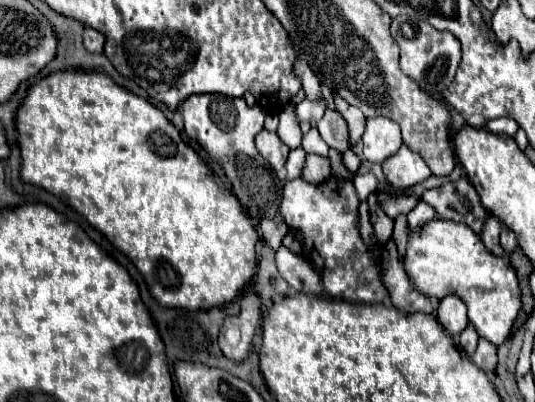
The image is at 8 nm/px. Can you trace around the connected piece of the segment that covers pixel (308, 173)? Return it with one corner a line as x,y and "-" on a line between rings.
306,158
304,164
304,180
310,184
326,182
332,176
332,162
330,158

